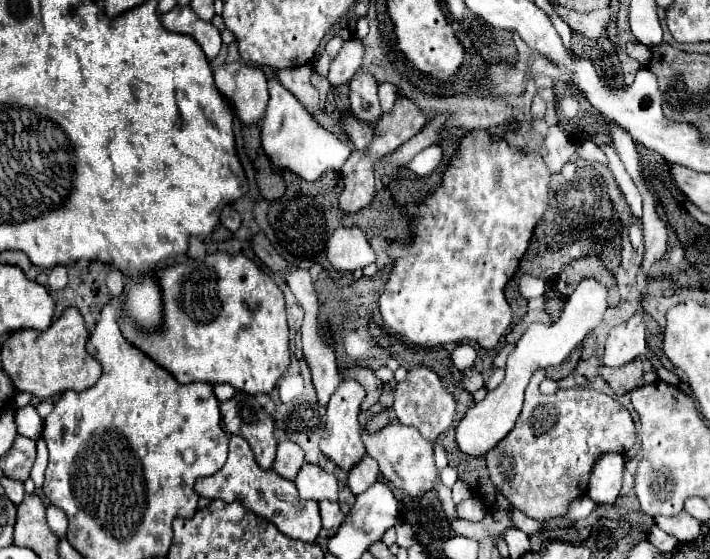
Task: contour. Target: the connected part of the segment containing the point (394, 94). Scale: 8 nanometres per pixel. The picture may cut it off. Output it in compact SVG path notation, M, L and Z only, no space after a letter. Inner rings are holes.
M381 83L379 85L379 99L381 99L381 109L383 113L387 113L391 109L391 105L395 103L395 99L399 97L399 89L393 83Z

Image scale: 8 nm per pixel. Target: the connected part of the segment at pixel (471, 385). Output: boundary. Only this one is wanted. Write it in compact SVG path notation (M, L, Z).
M465 369L463 371L463 387L469 391L469 393L475 393L477 389L481 389L485 385L481 373L477 369Z

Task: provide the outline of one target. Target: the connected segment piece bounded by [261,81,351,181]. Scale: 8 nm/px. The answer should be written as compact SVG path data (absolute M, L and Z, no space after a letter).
M269 81L269 105L261 121L261 147L275 171L291 171L305 181L315 181L325 171L341 171L351 155L351 147L335 133L323 129L307 109L279 83Z

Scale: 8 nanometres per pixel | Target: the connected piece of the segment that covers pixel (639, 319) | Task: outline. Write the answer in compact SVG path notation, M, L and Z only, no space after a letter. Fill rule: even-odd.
M639 307L639 311L635 313L633 319L629 319L627 323L619 325L617 329L611 329L607 343L605 343L605 351L601 357L601 365L607 367L621 367L629 361L633 361L635 357L645 357L653 369L657 373L661 373L663 381L669 381L671 385L679 383L679 377L671 371L667 371L661 361L647 349L645 343L645 325L643 325L643 307Z

